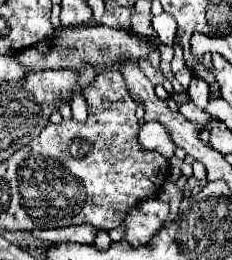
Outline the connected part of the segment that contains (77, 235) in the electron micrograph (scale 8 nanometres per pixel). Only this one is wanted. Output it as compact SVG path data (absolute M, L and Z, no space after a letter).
M66 226L66 228L52 228L52 230L36 230L32 232L42 242L80 242L80 244L92 244L96 234L100 230L92 230L92 226Z

